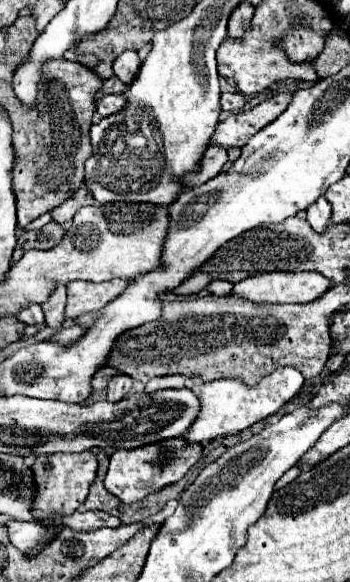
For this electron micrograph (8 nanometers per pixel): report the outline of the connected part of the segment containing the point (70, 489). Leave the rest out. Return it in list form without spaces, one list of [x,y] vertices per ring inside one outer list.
[[[91,451],[83,453],[53,453],[53,455],[39,455],[35,465],[31,467],[33,481],[35,481],[35,495],[33,495],[33,517],[37,523],[45,527],[57,527],[53,521],[57,515],[71,515],[79,509],[87,497],[87,491],[97,473],[97,459]]]

